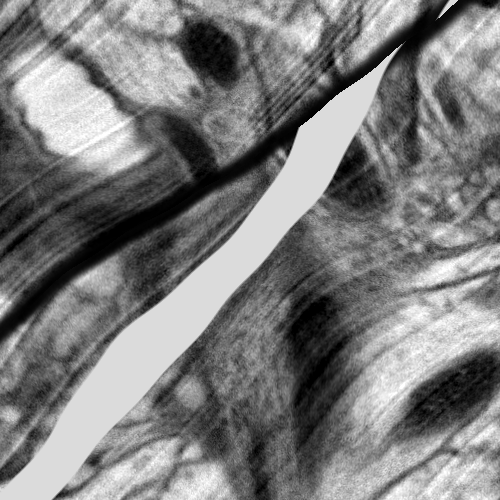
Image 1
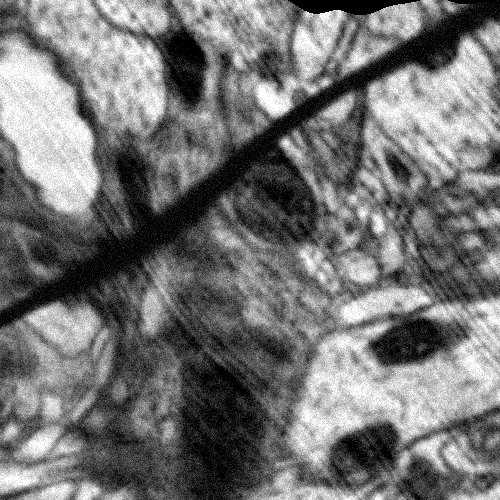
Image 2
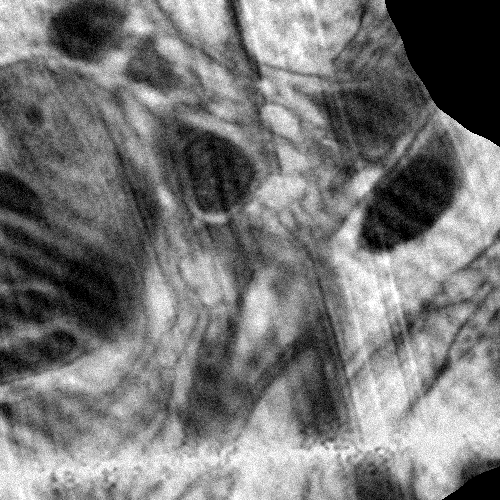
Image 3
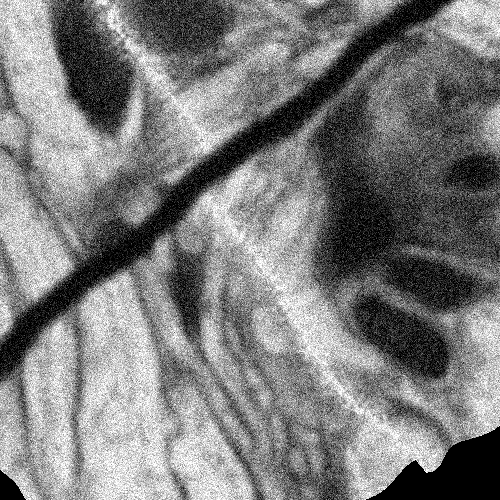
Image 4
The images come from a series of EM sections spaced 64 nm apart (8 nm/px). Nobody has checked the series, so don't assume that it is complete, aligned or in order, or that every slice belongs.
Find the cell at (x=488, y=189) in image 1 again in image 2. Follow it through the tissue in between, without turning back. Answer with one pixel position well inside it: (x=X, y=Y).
(x=391, y=258)

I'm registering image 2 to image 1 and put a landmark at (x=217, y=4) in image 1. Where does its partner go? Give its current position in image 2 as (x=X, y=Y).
(x=200, y=18)

